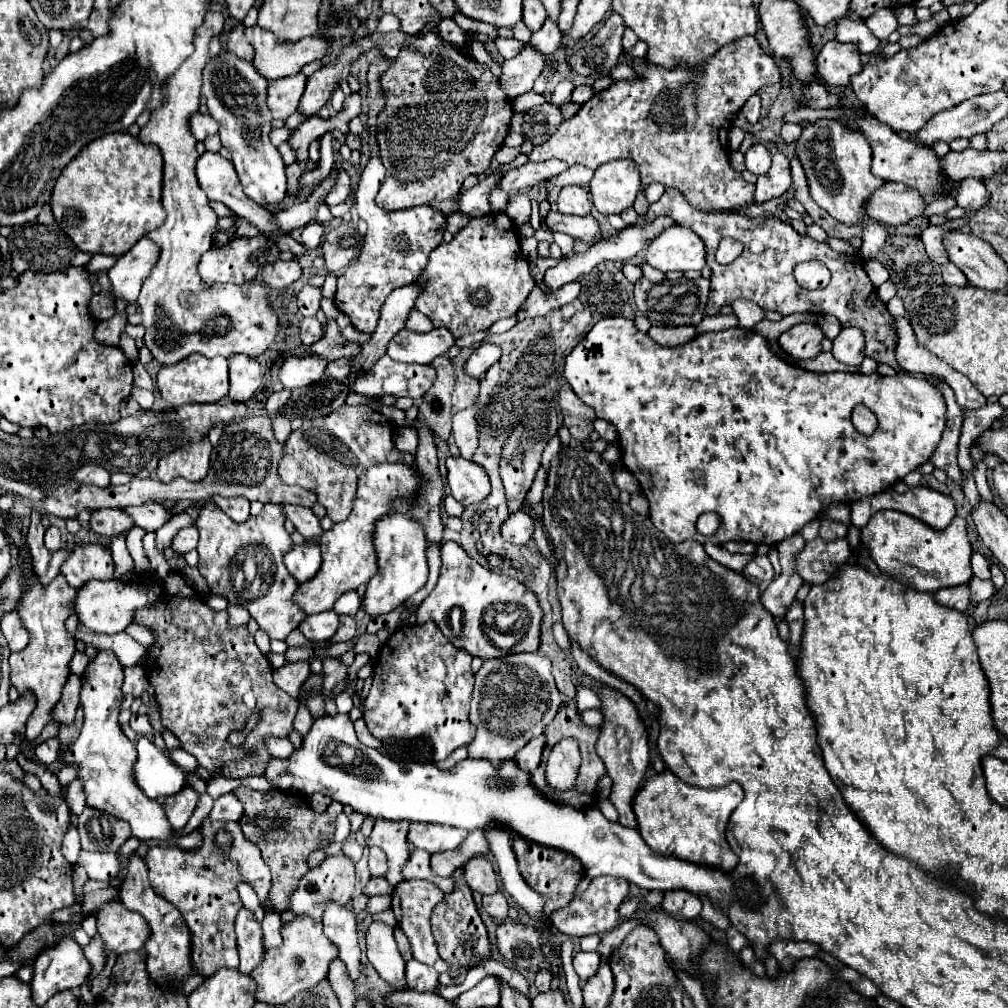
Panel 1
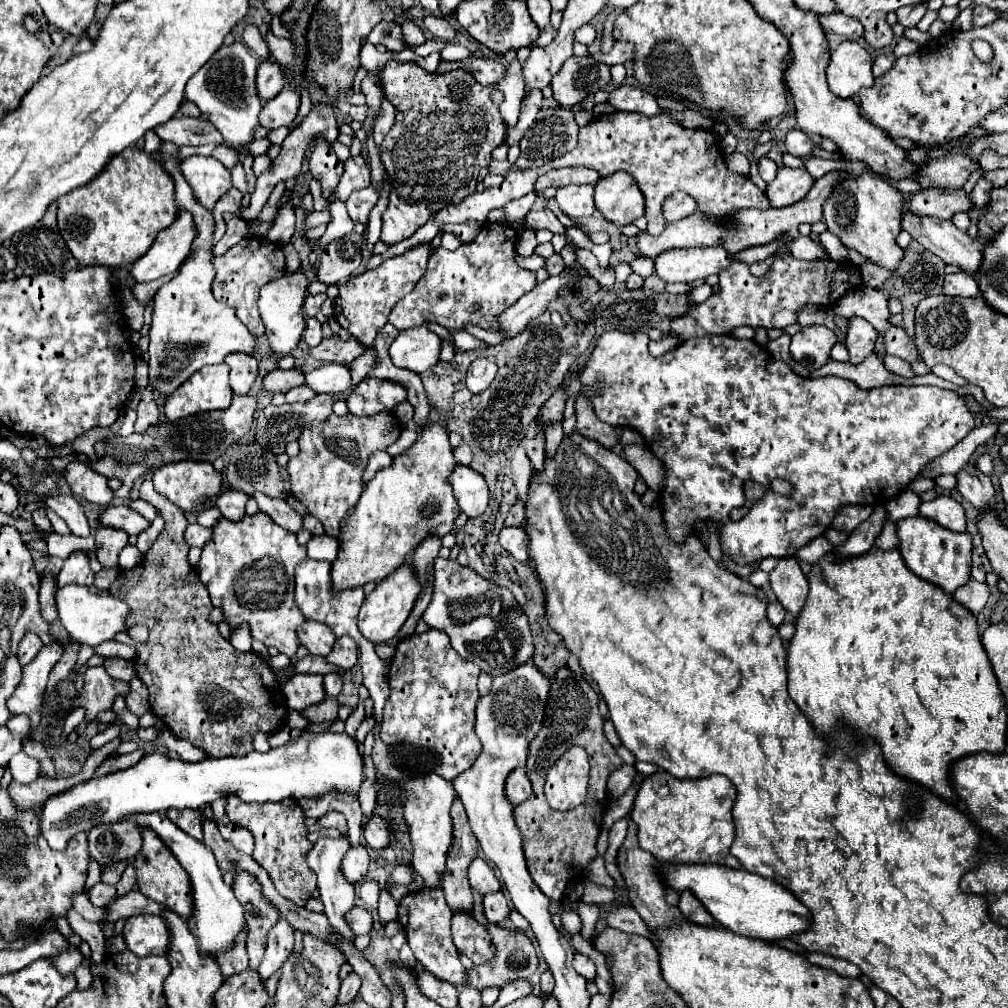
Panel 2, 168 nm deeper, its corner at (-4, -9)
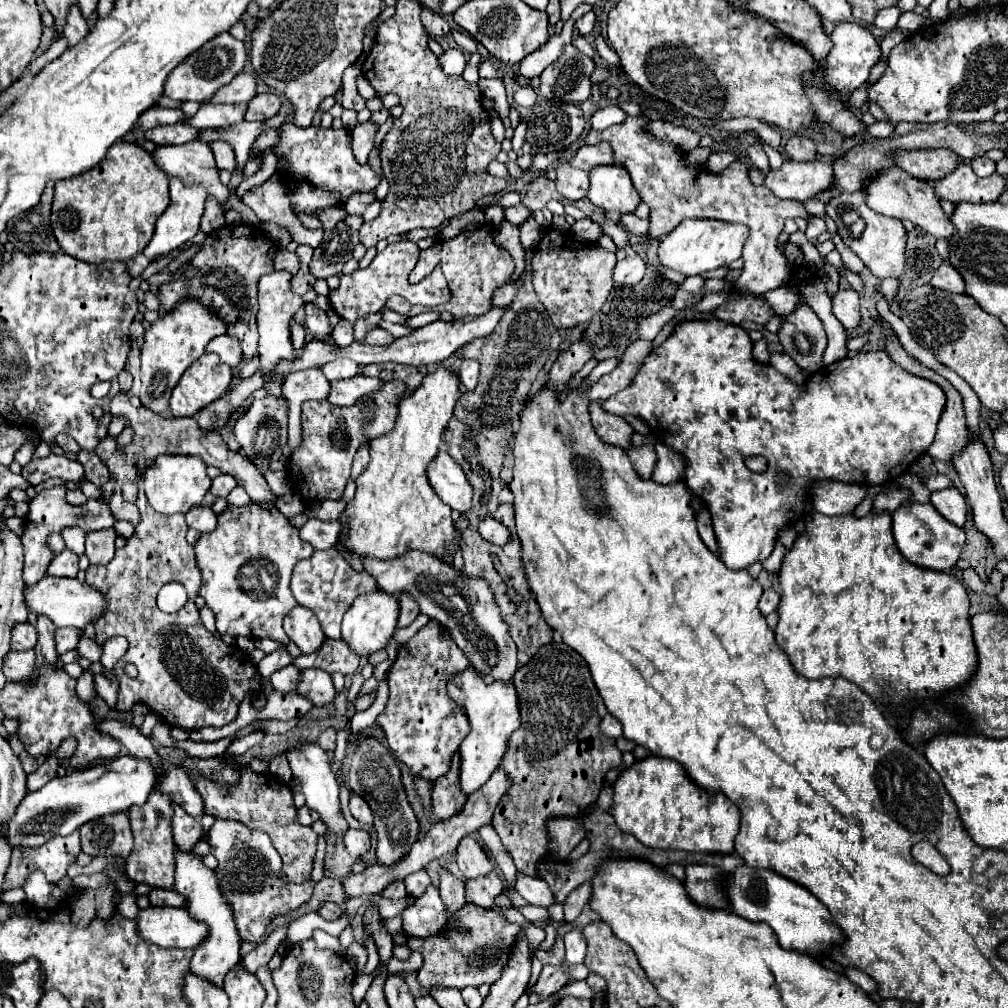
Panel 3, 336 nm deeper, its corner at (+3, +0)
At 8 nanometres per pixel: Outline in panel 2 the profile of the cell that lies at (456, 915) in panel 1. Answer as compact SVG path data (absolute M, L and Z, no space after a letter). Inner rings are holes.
M459 799L453 801L451 817L455 829L455 845L451 847L451 853L447 857L447 869L443 873L441 887L453 913L473 913L473 895L467 879L467 869L479 855L479 845Z

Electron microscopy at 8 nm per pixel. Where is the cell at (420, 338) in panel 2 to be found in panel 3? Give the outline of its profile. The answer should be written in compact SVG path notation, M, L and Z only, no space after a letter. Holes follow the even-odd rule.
M372 328L372 330L362 338L362 342L364 342L364 344L370 344L370 346L388 346L388 344L392 344L392 340L394 340L394 336L388 334L386 330L380 330L380 328Z

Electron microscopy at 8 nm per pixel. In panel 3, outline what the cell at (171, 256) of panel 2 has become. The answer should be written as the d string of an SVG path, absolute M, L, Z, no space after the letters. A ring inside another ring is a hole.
M170 178L170 206L158 218L156 232L150 244L144 248L144 256L148 260L154 260L156 256L168 254L174 248L188 242L190 238L194 238L200 232L200 216L204 212L204 202L206 202L206 188L202 184L184 184L180 178Z

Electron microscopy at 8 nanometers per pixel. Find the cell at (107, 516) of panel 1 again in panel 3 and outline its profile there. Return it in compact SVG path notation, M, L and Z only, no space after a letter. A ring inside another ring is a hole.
M106 528L104 532L88 532L86 534L86 556L90 564L104 566L114 558L114 540L116 540L116 530Z

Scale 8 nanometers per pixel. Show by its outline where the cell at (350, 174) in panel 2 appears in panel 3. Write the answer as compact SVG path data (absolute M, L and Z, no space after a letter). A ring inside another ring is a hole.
M372 120L356 124L352 128L352 150L354 150L356 160L360 160L362 164L364 164L364 160L368 160L368 154L374 146L376 132L378 132L378 126Z

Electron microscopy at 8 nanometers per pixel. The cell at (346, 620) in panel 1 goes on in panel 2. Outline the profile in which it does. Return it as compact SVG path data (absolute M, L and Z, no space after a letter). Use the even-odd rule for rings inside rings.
M347 635L339 637L333 645L333 651L329 653L327 661L341 667L341 669L351 669L357 663L357 645L355 645L355 641Z

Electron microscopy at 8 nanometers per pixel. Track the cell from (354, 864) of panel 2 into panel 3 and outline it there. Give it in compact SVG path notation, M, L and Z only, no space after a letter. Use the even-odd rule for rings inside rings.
M350 828L344 834L344 844L346 844L346 850L352 854L352 858L362 858L370 850L370 834L362 828L358 830Z

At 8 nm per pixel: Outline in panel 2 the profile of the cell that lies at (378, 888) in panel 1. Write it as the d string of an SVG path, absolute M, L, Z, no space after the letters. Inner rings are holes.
M383 889L381 897L379 897L379 917L381 917L381 923L397 919L397 905L399 903L389 895L389 891Z

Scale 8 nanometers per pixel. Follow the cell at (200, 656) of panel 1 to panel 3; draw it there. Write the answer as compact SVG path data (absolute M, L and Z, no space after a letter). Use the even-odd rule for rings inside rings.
M142 488L136 506L140 510L140 522L128 544L116 550L110 564L90 566L86 570L86 582L104 592L108 602L106 612L94 624L96 644L102 646L110 636L124 636L128 640L128 652L114 666L120 684L116 706L118 710L130 710L134 704L144 702L166 724L176 724L184 730L226 726L236 718L242 698L260 692L262 682L258 670L248 654L226 646L200 620L194 598L202 580L196 568L194 548L186 542L188 526L184 516L156 516ZM168 582L180 582L188 590L188 602L176 614L164 614L156 606L156 594ZM126 662L136 664L138 678L132 680L124 674L122 666Z

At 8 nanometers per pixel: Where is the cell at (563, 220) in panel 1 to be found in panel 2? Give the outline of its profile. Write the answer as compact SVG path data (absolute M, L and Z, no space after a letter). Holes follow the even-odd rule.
M549 209L529 211L525 217L525 225L521 229L547 229L553 235L565 235L567 233L567 227Z

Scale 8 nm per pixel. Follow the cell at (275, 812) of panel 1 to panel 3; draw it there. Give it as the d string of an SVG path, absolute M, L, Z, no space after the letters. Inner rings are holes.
M240 766L240 780L232 786L228 784L216 784L210 778L196 776L194 788L202 796L204 802L204 814L210 814L218 820L236 820L246 826L264 830L270 838L274 848L282 856L282 874L284 880L292 884L302 884L310 878L312 872L312 860L316 854L316 840L318 834L310 826L302 826L296 816L296 808L292 802L292 790L288 784L276 780L274 776L264 776L252 772L250 766Z

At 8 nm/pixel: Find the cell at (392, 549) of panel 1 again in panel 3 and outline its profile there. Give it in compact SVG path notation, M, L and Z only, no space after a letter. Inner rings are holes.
M370 592L368 596L360 596L354 600L352 608L344 614L342 620L342 640L350 646L350 650L360 656L360 658L368 658L370 654L386 648L388 640L392 638L394 630L396 630L396 620L398 620L398 598L386 592Z

